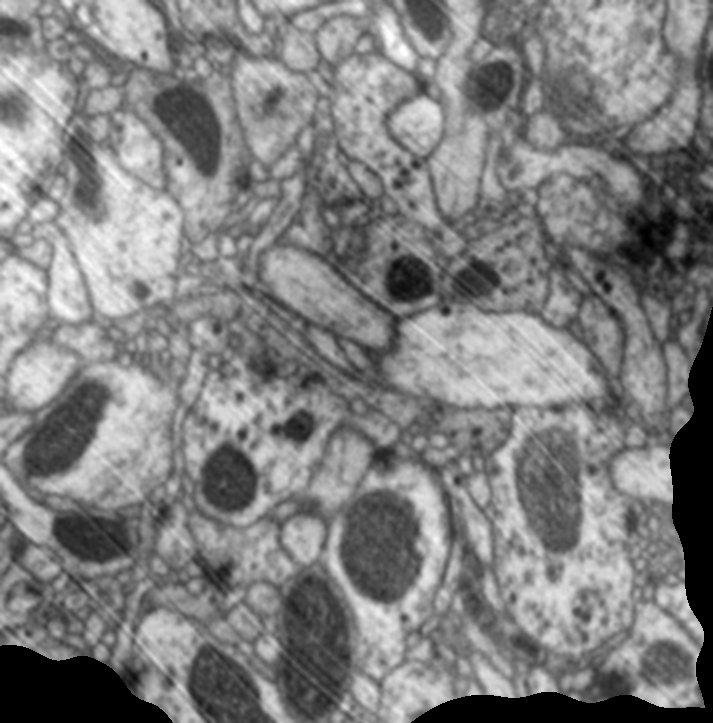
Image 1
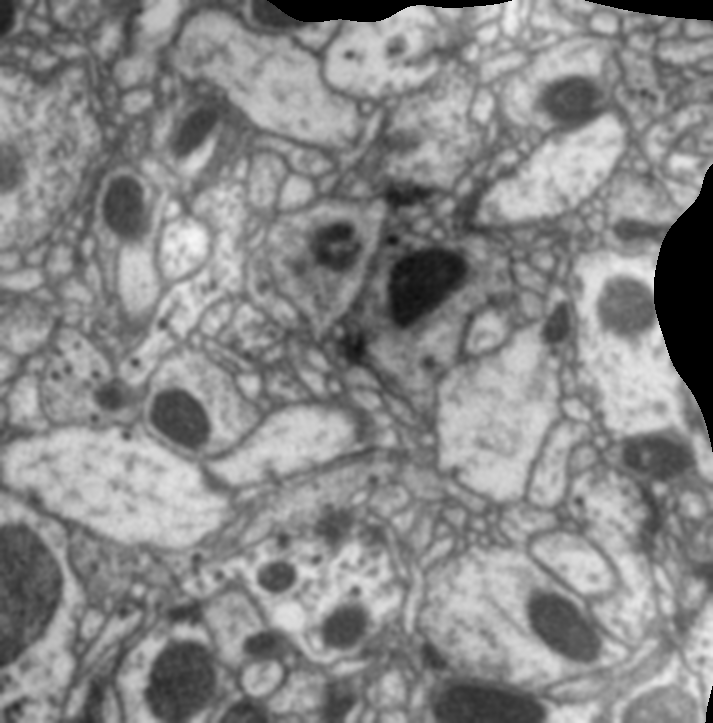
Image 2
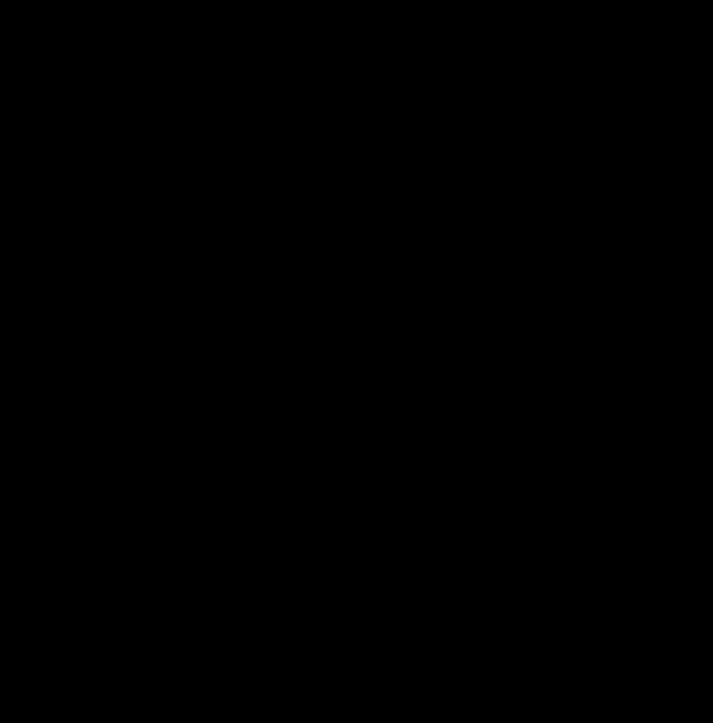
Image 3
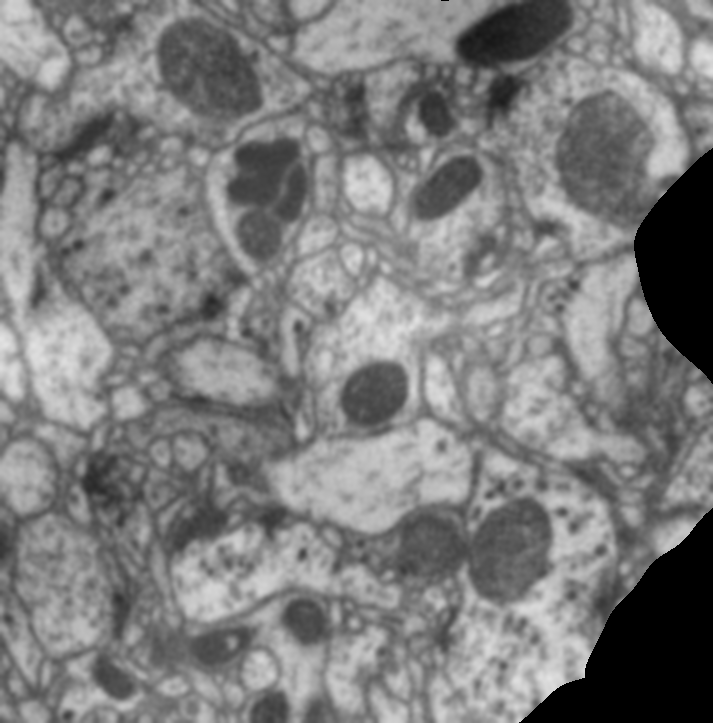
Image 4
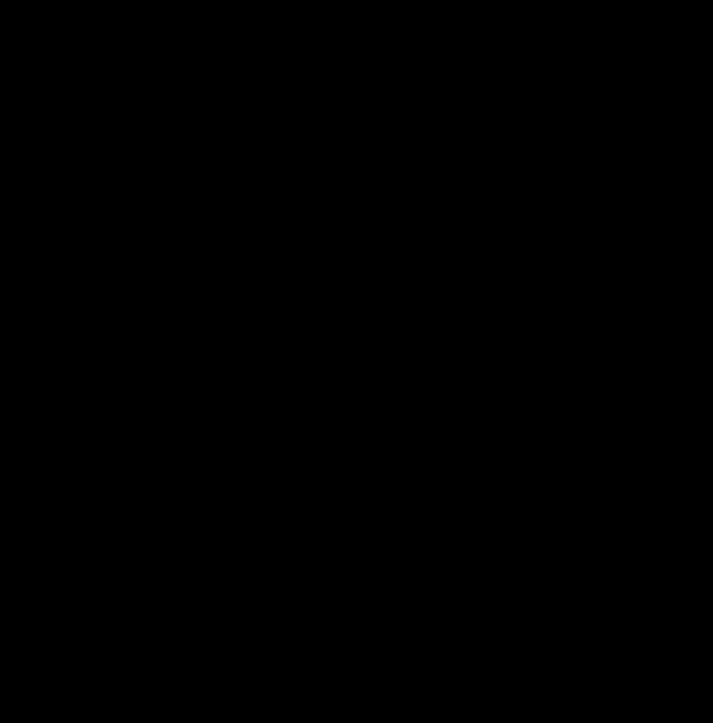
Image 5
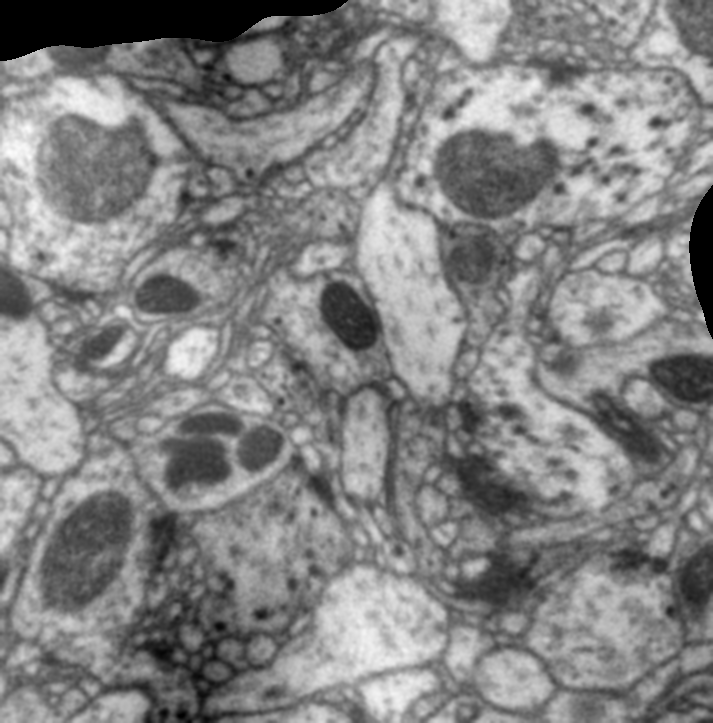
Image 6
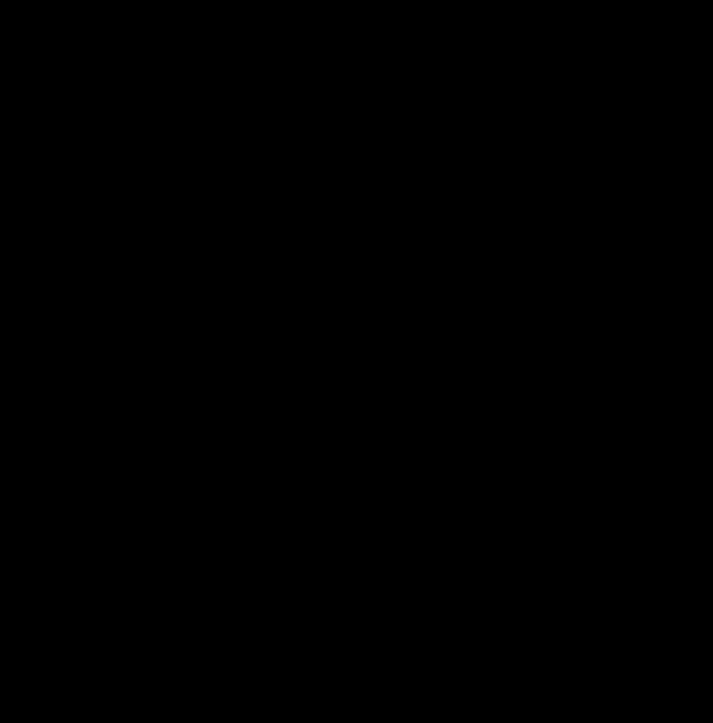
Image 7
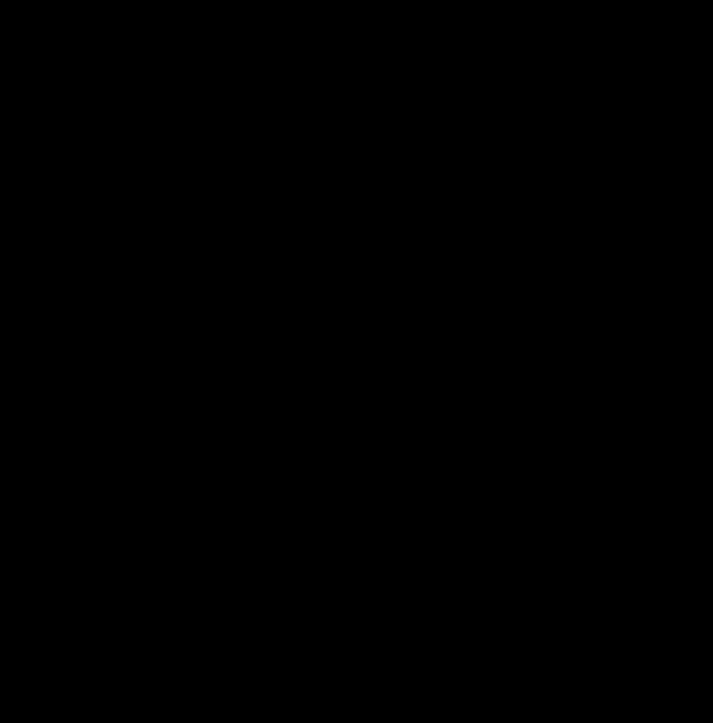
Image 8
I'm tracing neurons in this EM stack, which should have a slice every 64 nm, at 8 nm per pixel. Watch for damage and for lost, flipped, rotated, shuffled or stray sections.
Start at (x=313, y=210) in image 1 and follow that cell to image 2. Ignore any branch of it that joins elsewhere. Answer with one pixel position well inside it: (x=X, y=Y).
(x=282, y=389)

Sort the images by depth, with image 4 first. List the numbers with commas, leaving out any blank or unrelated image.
4, 6, 2, 1

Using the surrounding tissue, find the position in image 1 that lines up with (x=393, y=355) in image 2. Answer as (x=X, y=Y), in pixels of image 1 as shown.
(x=217, y=191)

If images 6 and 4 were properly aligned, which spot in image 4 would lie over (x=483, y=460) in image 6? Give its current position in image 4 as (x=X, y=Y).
(x=229, y=518)

